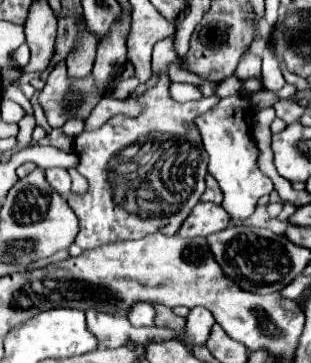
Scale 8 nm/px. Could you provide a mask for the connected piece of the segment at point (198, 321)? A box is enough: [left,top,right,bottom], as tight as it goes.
[186,306,216,344]

